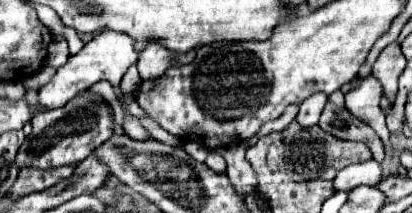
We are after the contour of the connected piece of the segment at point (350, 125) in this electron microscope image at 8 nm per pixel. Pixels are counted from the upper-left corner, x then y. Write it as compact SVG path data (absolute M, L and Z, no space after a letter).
M327 103L321 113L319 127L337 139L363 141L371 149L373 159L383 161L383 143L379 135L369 125L365 125L355 115L351 115L347 109L339 109L333 103Z

